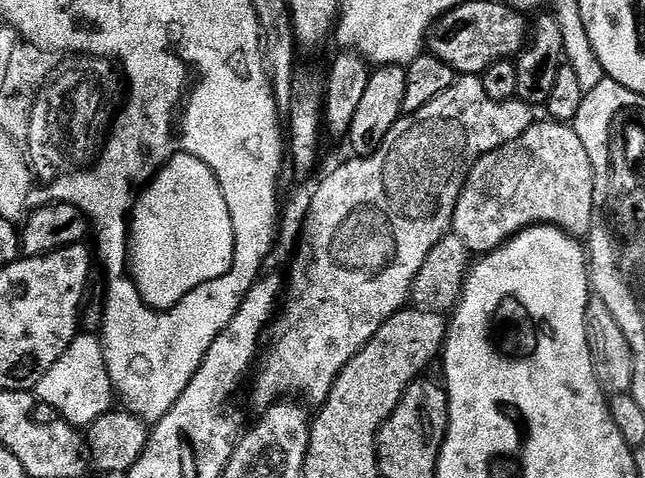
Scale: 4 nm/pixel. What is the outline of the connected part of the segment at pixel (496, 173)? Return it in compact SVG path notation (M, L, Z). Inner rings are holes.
M537 122L530 126L530 130L526 130L526 134L522 134L518 138L514 138L514 142L506 142L501 148L490 150L482 158L478 158L472 163L472 169L464 178L464 185L460 188L460 197L456 203L454 210L454 218L452 219L451 231L458 237L462 238L462 242L466 242L469 253L487 254L493 249L500 247L505 240L512 239L517 232L524 231L529 226L535 226L541 222L564 222L568 216L568 136L570 140L570 128L564 122Z

